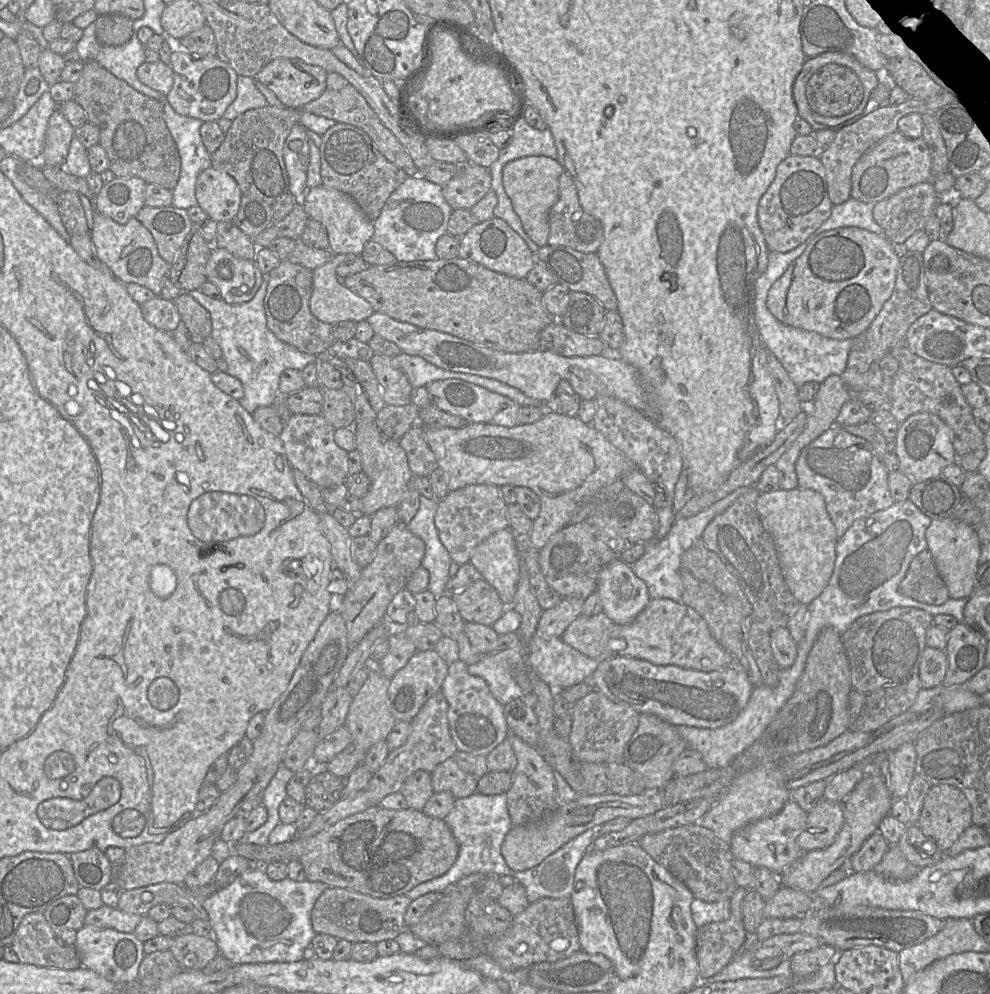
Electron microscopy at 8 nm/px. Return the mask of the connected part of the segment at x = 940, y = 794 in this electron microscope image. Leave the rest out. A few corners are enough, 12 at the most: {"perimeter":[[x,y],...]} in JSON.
{"perimeter":[[957,787],[928,791],[918,821],[942,854],[972,824]]}

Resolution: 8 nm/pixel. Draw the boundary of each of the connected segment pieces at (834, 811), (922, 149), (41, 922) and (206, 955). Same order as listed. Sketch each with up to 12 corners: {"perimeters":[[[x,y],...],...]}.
{"perimeters":[[[822,799],[797,836],[804,852],[831,845],[844,824],[844,802]],[[899,130],[856,162],[851,197],[877,203],[931,180],[922,137]],[[41,912],[22,918],[11,948],[21,963],[81,966]],[[212,936],[173,938],[182,970],[202,970],[219,955]]]}

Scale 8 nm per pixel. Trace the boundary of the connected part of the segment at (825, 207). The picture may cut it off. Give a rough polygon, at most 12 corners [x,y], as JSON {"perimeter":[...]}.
{"perimeter":[[787,156],[757,208],[769,251],[804,243],[832,207],[819,157]]}

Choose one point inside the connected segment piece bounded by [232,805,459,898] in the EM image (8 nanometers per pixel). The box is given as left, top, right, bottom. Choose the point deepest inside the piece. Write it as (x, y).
(383, 853)

